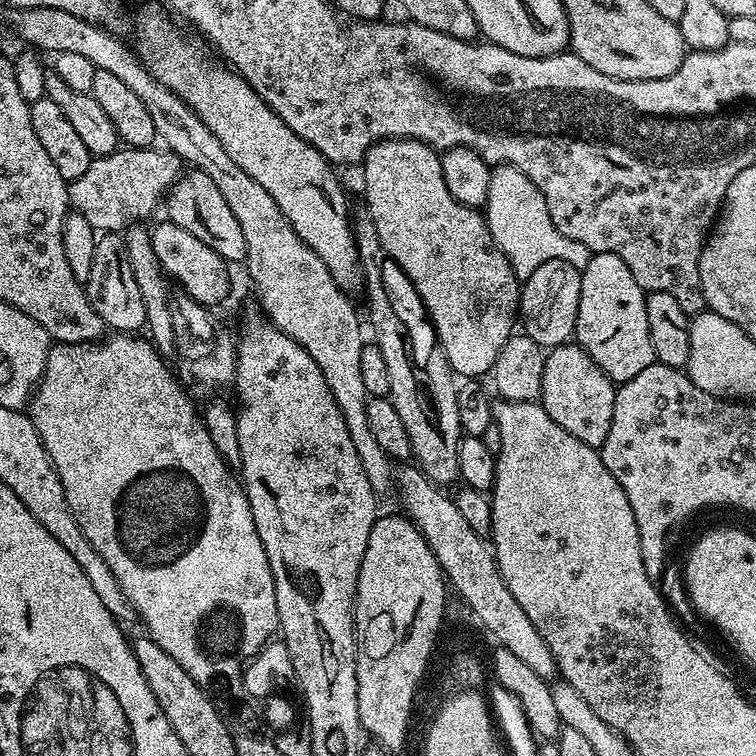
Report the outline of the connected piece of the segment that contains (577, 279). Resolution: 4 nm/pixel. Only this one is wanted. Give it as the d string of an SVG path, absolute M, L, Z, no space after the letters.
M548 259L529 272L521 285L518 314L523 335L546 350L567 343L575 335L580 298L581 269L564 259Z

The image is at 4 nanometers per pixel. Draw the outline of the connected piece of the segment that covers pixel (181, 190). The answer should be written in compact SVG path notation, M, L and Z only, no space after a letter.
M188 170L181 175L180 179L172 185L172 191L166 197L166 208L168 204L167 219L182 226L202 242L216 250L221 258L227 262L234 260L243 261L248 255L246 250L246 237L242 234L242 226L238 218L234 218L226 198L218 191L218 186L210 182L205 172Z

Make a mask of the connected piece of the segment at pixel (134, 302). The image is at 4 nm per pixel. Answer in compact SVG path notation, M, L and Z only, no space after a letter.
M106 232L97 239L94 250L94 263L90 270L90 278L86 282L86 291L90 306L94 306L94 314L102 318L102 322L113 333L136 334L146 325L146 306L143 305L137 282L131 272L130 262L124 252L123 235Z

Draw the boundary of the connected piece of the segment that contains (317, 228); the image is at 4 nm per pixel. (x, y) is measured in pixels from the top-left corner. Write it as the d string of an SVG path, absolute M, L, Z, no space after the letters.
M163 3L160 4L148 4L140 12L140 21L136 24L136 48L134 47L140 63L154 79L162 82L162 86L176 92L182 102L193 108L198 118L206 122L206 126L210 126L210 134L214 134L214 138L222 142L222 150L226 150L226 154L234 158L236 165L242 166L242 170L246 170L246 174L250 174L250 178L254 178L258 186L266 186L266 194L270 194L270 198L278 202L278 210L286 214L286 222L290 222L298 238L302 238L302 242L306 242L306 246L310 246L310 250L314 250L314 254L318 254L322 262L326 262L330 278L338 282L340 289L349 294L356 294L356 291L359 293L365 287L363 266L360 264L359 250L356 249L355 234L352 231L350 203L348 204L350 200L337 169L329 164L328 159L314 145L298 138L298 134L294 134L294 130L290 130L290 126L286 126L286 122L282 122L282 118L278 118L278 114L274 114L274 110L266 106L266 102L262 102L262 98L244 81L239 72L209 51L203 39L184 40L183 34L176 29L177 21L170 15L169 9Z

